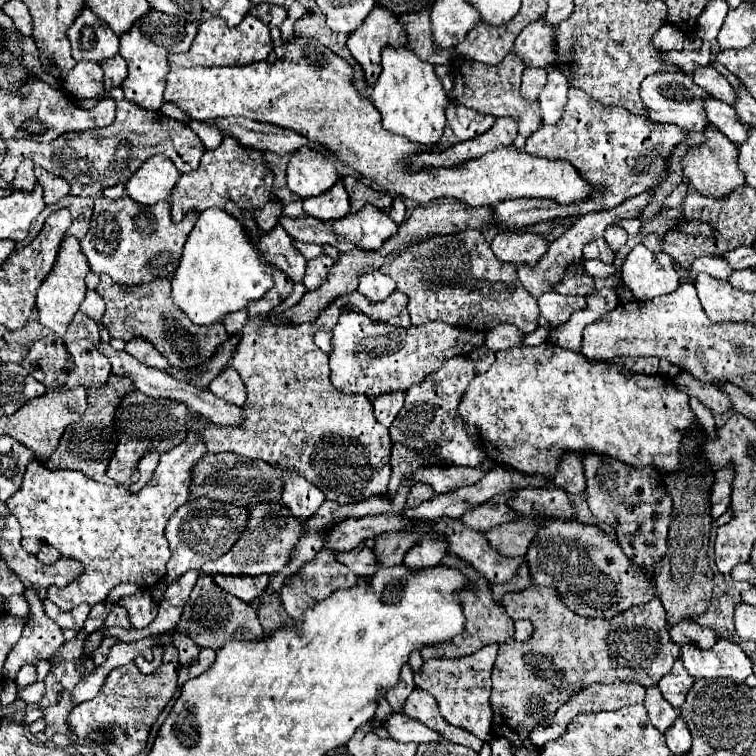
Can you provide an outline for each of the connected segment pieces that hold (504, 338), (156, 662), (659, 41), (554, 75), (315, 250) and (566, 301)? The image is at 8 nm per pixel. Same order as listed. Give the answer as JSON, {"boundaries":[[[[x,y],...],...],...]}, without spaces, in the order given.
{"boundaries":[[[[501,324],[495,330],[487,330],[487,348],[491,348],[493,352],[499,350],[507,350],[507,348],[519,348],[525,344],[519,344],[519,340],[523,340],[525,332],[519,332],[519,328],[515,328],[513,324]]],[[[155,646],[153,648],[153,660],[149,662],[149,660],[145,660],[143,656],[137,656],[137,658],[133,658],[133,664],[143,672],[143,674],[151,674],[151,672],[155,672],[159,666],[161,666],[161,648],[159,646]]],[[[661,28],[659,32],[655,32],[655,38],[651,38],[651,44],[655,44],[655,48],[659,50],[681,50],[683,48],[683,32],[679,32],[679,28]]],[[[551,66],[547,70],[547,84],[543,86],[543,90],[539,94],[543,122],[555,124],[561,118],[563,106],[567,102],[567,90],[569,90],[567,78],[563,76],[563,72],[559,72],[557,66]]],[[[295,240],[295,242],[293,241],[293,244],[301,253],[303,253],[303,256],[307,261],[323,253],[323,249],[320,245],[307,244],[297,240]]],[[[555,290],[545,292],[543,296],[539,296],[539,308],[541,308],[541,318],[539,318],[539,326],[545,328],[555,328],[563,322],[567,322],[569,314],[577,308],[585,306],[585,298],[583,296],[563,296]]]]}

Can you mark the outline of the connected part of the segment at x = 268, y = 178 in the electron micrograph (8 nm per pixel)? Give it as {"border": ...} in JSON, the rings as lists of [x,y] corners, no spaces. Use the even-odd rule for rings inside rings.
{"border":[[[225,138],[215,150],[207,150],[201,158],[197,170],[181,174],[179,182],[171,194],[171,216],[175,222],[181,222],[185,212],[197,210],[203,212],[211,206],[223,208],[227,200],[235,200],[241,210],[257,210],[267,204],[273,192],[275,174],[265,162],[265,152],[257,148],[247,148],[235,138]]]}

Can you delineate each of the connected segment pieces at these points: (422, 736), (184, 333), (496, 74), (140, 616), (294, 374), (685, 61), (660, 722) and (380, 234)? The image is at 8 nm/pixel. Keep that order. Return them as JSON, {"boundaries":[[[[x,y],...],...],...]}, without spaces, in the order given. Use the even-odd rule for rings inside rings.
{"boundaries":[[[[391,714],[383,724],[381,724],[383,730],[387,730],[389,738],[397,740],[397,742],[415,742],[415,744],[421,744],[421,742],[431,742],[431,740],[439,740],[437,732],[429,730],[425,724],[417,722],[417,720],[411,720],[409,716],[405,714]]],[[[99,276],[97,294],[105,300],[105,314],[103,314],[103,326],[109,332],[111,338],[119,338],[129,342],[131,338],[145,338],[149,340],[175,368],[195,368],[203,364],[207,358],[215,354],[221,342],[225,342],[227,330],[225,326],[211,324],[211,328],[199,328],[197,324],[191,324],[187,314],[179,312],[175,308],[175,302],[171,300],[171,280],[159,278],[151,284],[139,284],[127,288],[125,284],[115,284],[109,276]]],[[[509,52],[501,64],[497,66],[485,66],[473,60],[467,60],[467,66],[475,66],[475,72],[463,72],[463,78],[459,76],[459,80],[455,78],[455,86],[449,92],[449,100],[457,100],[467,108],[479,110],[483,114],[491,114],[491,116],[509,116],[515,118],[519,134],[523,138],[527,138],[529,134],[533,134],[541,122],[541,112],[539,112],[539,104],[537,102],[529,102],[521,96],[521,74],[525,70],[525,64],[521,64],[519,56],[515,56],[515,52]]],[[[143,588],[137,590],[133,596],[123,596],[119,600],[119,604],[127,608],[133,628],[145,628],[157,616],[157,604],[153,602],[151,594]]],[[[397,290],[379,304],[369,302],[359,292],[339,296],[327,312],[319,314],[315,326],[293,326],[289,330],[287,326],[277,328],[267,316],[253,316],[247,320],[243,336],[229,360],[247,390],[247,400],[241,406],[243,420],[235,426],[219,426],[200,415],[187,421],[187,430],[203,432],[203,442],[209,452],[237,452],[279,468],[295,468],[323,488],[327,500],[339,504],[361,502],[387,492],[391,476],[389,430],[375,420],[367,396],[347,396],[331,384],[327,354],[313,342],[317,330],[325,326],[327,330],[335,328],[343,308],[359,308],[375,322],[409,326],[407,296]],[[323,314],[327,318],[321,318]]],[[[703,42],[701,52],[661,52],[663,64],[675,64],[681,72],[691,74],[697,66],[707,66],[711,62],[711,44]]],[[[647,688],[647,698],[645,698],[643,704],[645,704],[647,712],[649,712],[649,720],[661,732],[665,732],[675,722],[675,718],[677,718],[677,712],[663,698],[659,688]]],[[[367,204],[359,212],[343,216],[343,220],[333,220],[331,226],[335,234],[345,236],[363,250],[381,248],[381,244],[399,228],[389,218],[389,214],[379,212],[379,208],[371,208]]]]}

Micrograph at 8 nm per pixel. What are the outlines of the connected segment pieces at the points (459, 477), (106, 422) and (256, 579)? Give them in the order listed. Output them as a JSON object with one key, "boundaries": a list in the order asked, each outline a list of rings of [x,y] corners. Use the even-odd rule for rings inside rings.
{"boundaries":[[[[483,462],[475,468],[471,466],[443,466],[443,468],[423,468],[423,472],[419,472],[419,480],[423,480],[423,484],[431,484],[431,488],[437,494],[445,494],[451,490],[457,490],[461,486],[467,484],[475,484],[479,478],[483,478],[489,470],[493,468],[491,462]]],[[[115,376],[115,382],[109,380],[107,384],[103,384],[103,388],[89,388],[85,414],[81,416],[79,422],[67,426],[67,432],[59,440],[59,448],[43,464],[53,470],[79,470],[89,478],[93,478],[97,474],[105,474],[107,464],[115,452],[115,446],[119,444],[113,414],[115,414],[119,398],[129,392],[133,392],[133,382],[123,376]]],[[[215,574],[213,580],[225,592],[229,592],[249,604],[255,598],[259,598],[269,584],[269,576],[219,576],[219,574]]]]}

